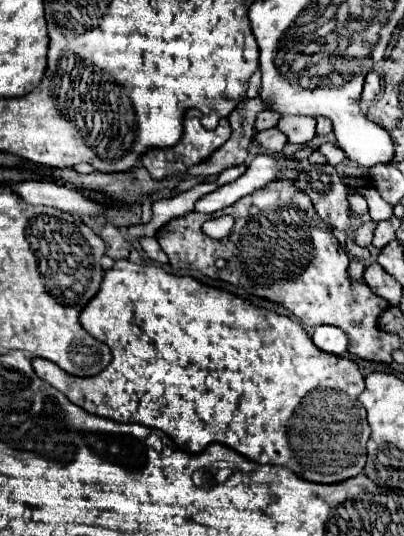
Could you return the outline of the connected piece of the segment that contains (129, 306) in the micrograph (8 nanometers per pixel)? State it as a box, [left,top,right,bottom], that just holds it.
[32,261,370,485]

